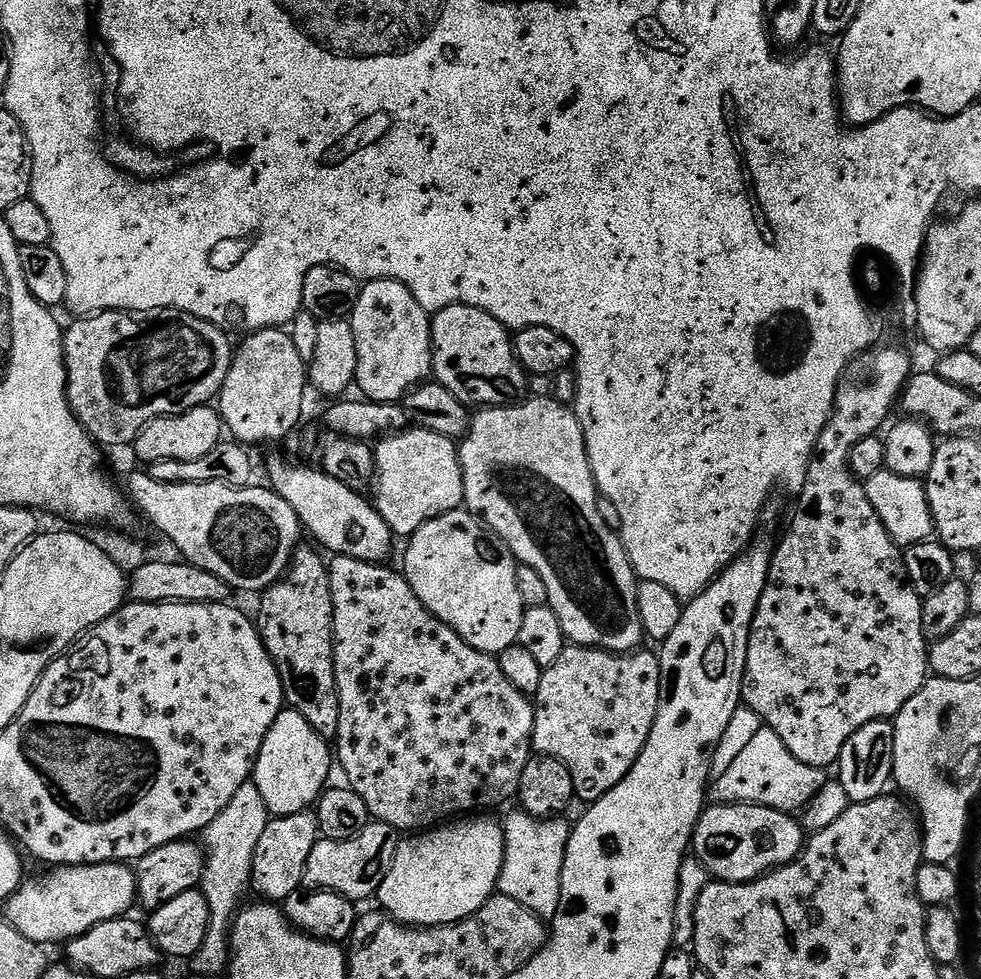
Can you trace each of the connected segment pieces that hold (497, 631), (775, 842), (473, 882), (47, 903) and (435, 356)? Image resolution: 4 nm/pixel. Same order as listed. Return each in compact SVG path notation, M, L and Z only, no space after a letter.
M467 510L447 512L407 537L402 574L430 610L474 650L498 654L518 643L524 603L518 594L518 561L512 551Z
M712 804L700 815L690 848L709 877L725 884L745 884L795 860L805 843L805 829L795 815L761 804Z
M468 814L453 819L443 826L421 830L396 845L394 862L382 878L378 893L379 907L393 920L414 928L440 928L443 924L457 924L470 918L497 891L504 861L504 825L499 819L491 820L488 814Z
M113 862L110 864L74 864L71 866L60 866L49 876L40 876L37 880L25 879L20 889L6 902L6 919L22 938L30 938L30 942L41 946L48 944L63 945L69 940L86 934L96 924L107 920L119 920L127 917L133 907L137 907L136 899L136 874L127 863Z
M465 304L446 306L431 317L432 321L432 370L435 383L446 386L454 398L469 406L503 408L510 404L521 403L529 395L528 377L516 357L513 337L498 318L490 318L482 310Z

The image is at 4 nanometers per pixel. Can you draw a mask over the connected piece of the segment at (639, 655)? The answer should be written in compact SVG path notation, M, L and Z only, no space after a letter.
M565 646L558 662L544 669L542 686L534 697L533 749L541 756L558 758L570 770L575 797L595 802L610 794L638 762L646 738L654 726L660 701L660 657L655 651L637 650L631 654L604 652L600 648Z

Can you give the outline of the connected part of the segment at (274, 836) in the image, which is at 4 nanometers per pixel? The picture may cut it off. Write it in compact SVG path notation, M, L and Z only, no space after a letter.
M315 811L269 819L266 831L258 841L258 850L254 850L251 891L257 892L260 895L257 897L268 902L282 902L290 898L290 894L301 891L305 887L304 875L310 850L314 850L319 839L320 824L316 820Z

